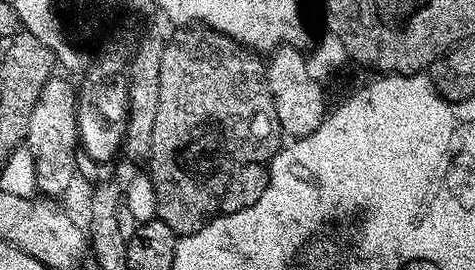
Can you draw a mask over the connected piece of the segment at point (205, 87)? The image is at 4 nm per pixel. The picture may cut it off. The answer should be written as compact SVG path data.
M184 25L177 31L180 32L172 40L164 43L162 61L158 69L158 113L154 116L154 137L150 141L150 164L152 163L150 174L156 198L156 218L166 225L170 225L170 229L179 237L198 233L198 229L202 229L211 219L216 218L220 211L222 193L226 193L226 185L230 185L230 177L234 177L234 173L238 173L238 169L242 169L242 165L267 164L274 158L282 146L282 132L278 121L278 109L274 109L276 98L270 93L268 82L264 76L266 63L257 52L242 46L230 36L203 25Z

